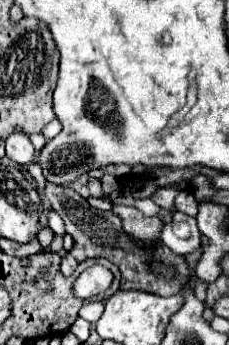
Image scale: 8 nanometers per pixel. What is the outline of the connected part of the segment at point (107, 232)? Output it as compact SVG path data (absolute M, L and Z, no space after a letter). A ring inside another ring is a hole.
M46 182L46 186L44 186L44 196L50 200L52 208L64 220L66 234L70 234L76 240L76 246L68 252L68 258L72 258L76 262L82 262L82 260L94 258L94 256L100 256L100 258L110 260L122 272L122 284L120 284L122 290L144 290L144 292L152 292L152 294L158 294L158 296L170 296L170 294L176 294L178 288L180 288L180 284L188 280L186 262L184 262L182 256L176 256L166 246L160 246L158 252L148 252L148 250L136 246L122 232L120 218L114 212L100 212L96 208L90 208L90 204L78 192L74 192L72 188L50 184L50 182ZM152 260L162 260L162 262L168 262L168 264L172 262L176 266L176 270L178 270L178 278L176 280L170 280L170 282L164 282L164 280L160 282L160 278L156 278L150 272L150 262Z

